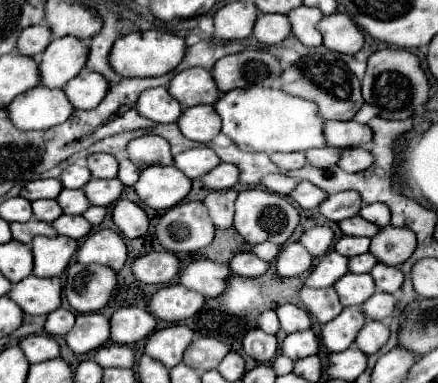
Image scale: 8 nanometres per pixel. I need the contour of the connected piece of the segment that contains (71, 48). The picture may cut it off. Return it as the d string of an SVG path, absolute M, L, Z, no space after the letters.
M74 37L52 39L46 51L40 57L38 69L42 85L62 89L72 77L80 73L88 59L88 45Z

